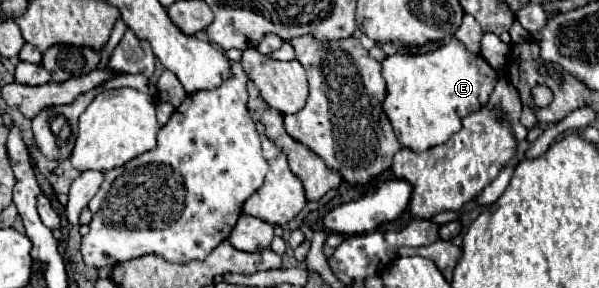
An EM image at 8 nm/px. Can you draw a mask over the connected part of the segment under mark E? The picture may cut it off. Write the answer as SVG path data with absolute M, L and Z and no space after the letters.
M458 39L430 53L396 53L382 61L382 77L386 79L386 97L382 111L388 115L402 147L424 151L446 143L462 129L460 117L488 103L496 85L496 71L480 57L470 53Z

